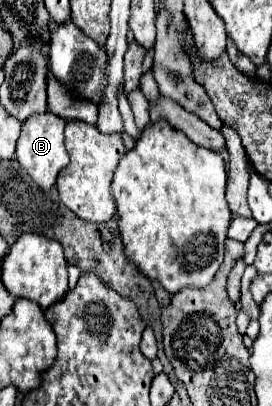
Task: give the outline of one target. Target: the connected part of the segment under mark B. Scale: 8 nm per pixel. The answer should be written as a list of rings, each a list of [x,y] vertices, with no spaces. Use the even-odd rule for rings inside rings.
[[[50,111],[40,113],[40,115],[32,115],[22,125],[22,135],[20,135],[18,147],[16,147],[16,161],[32,177],[32,181],[44,191],[48,191],[56,183],[60,169],[66,167],[70,161],[68,151],[64,147],[64,125],[66,125],[64,119],[58,119]]]

